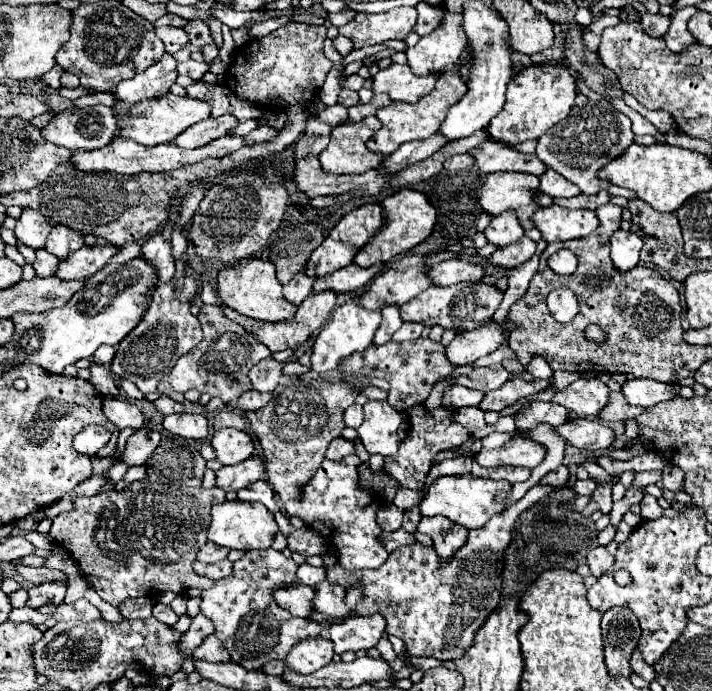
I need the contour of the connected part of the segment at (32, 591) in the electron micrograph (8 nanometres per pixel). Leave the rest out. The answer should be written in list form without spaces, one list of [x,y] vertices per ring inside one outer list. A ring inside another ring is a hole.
[[[45,582],[39,586],[29,588],[29,600],[27,606],[29,608],[43,608],[43,606],[59,606],[65,598],[65,584],[61,582]]]

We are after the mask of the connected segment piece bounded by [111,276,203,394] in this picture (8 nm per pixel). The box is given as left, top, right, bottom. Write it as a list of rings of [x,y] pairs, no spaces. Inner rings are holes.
[[[185,276],[181,290],[173,290],[171,284],[163,284],[153,292],[149,312],[145,312],[141,324],[137,324],[121,344],[117,344],[117,354],[111,362],[111,372],[117,378],[129,378],[143,394],[155,392],[157,384],[173,370],[175,362],[201,342],[201,324],[189,312],[193,294],[197,294],[197,282],[191,276]]]

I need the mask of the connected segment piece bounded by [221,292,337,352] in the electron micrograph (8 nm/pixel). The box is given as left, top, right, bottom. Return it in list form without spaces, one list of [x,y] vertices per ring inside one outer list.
[[[333,292],[309,294],[309,296],[303,300],[303,304],[297,308],[293,320],[289,320],[289,322],[281,322],[281,324],[265,324],[265,322],[261,322],[261,320],[253,320],[253,318],[241,316],[241,314],[233,312],[231,308],[225,308],[223,304],[221,304],[221,308],[223,308],[225,316],[229,316],[229,320],[241,324],[249,334],[253,334],[253,336],[255,336],[261,344],[265,344],[271,352],[279,352],[279,350],[285,350],[285,348],[295,348],[295,346],[303,344],[305,340],[309,340],[309,338],[313,336],[313,332],[319,330],[319,328],[329,320],[331,310],[335,308],[335,302],[337,302],[337,296],[335,296]]]

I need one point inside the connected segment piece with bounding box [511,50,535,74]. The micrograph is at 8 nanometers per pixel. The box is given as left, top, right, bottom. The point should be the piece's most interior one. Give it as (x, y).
(520, 61)

